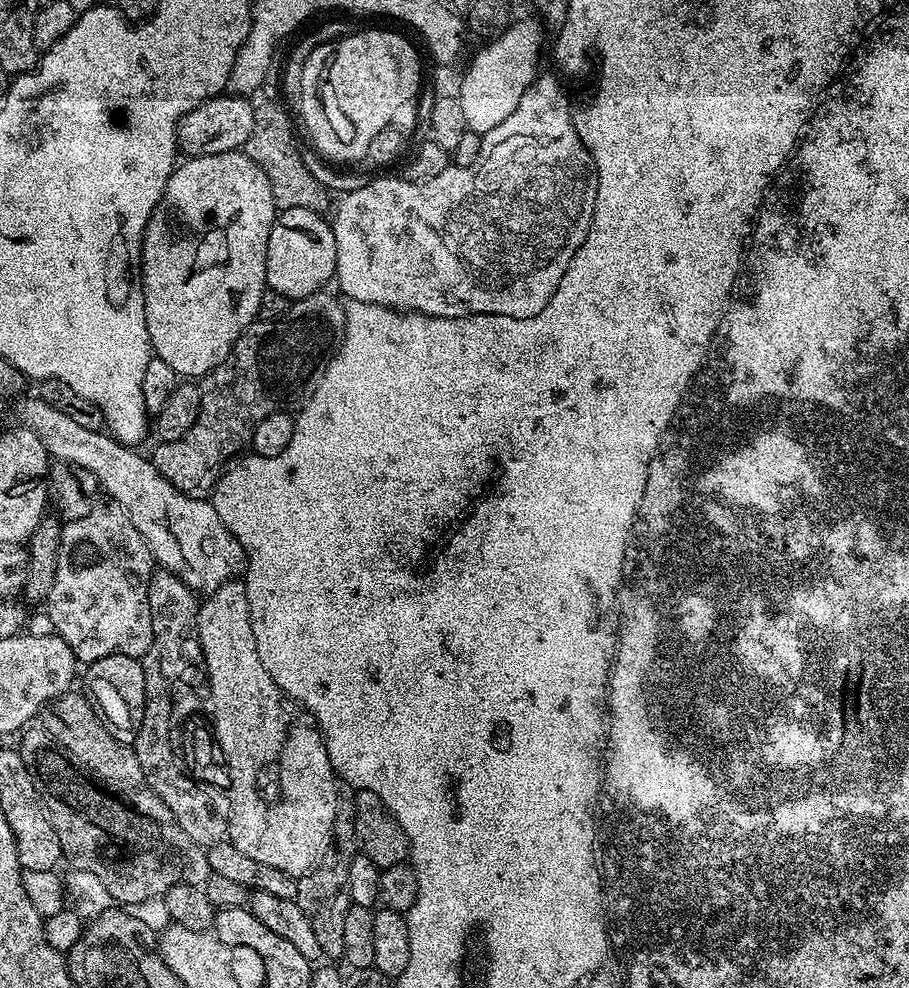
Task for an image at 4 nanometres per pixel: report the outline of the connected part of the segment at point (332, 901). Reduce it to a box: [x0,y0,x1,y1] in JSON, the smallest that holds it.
[296,804,357,961]

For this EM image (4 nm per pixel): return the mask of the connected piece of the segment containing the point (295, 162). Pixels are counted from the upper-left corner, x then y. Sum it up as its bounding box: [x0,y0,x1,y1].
[242,104,328,213]

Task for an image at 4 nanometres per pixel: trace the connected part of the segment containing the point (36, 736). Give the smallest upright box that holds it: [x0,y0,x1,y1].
[18,727,208,906]

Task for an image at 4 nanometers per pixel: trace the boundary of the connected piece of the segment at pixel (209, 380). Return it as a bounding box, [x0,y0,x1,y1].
[150,290,344,494]

